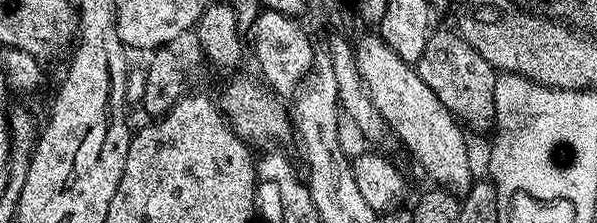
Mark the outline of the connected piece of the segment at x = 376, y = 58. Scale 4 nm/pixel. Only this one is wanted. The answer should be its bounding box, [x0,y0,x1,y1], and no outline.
[355,33,475,196]

